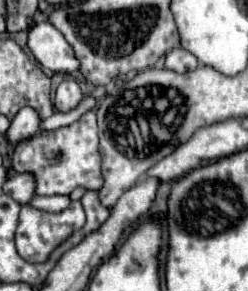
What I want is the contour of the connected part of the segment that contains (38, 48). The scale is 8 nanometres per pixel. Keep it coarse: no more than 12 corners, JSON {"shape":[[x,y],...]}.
{"shape":[[48,21],[28,29],[38,63],[56,73],[78,71],[64,35]]}

